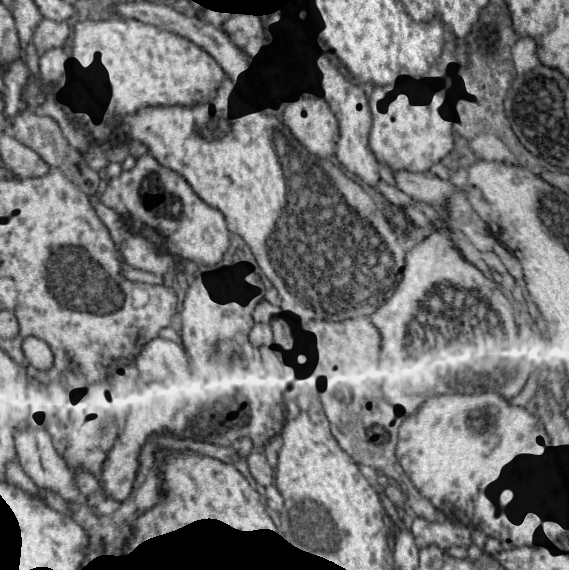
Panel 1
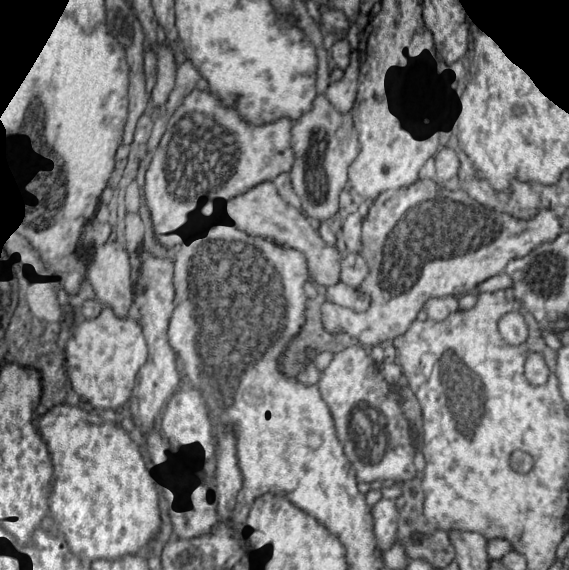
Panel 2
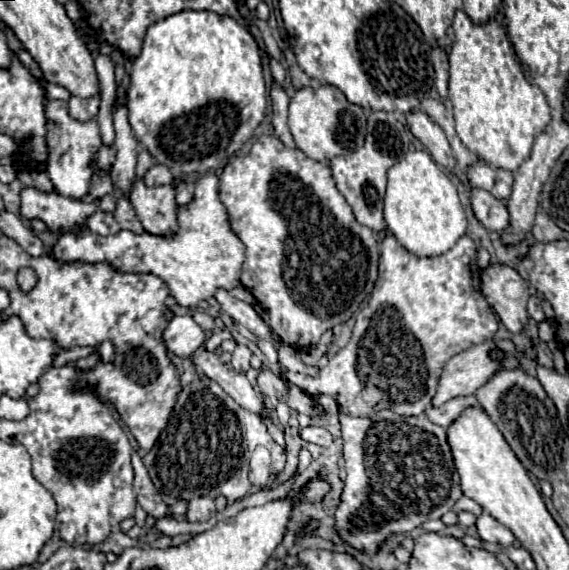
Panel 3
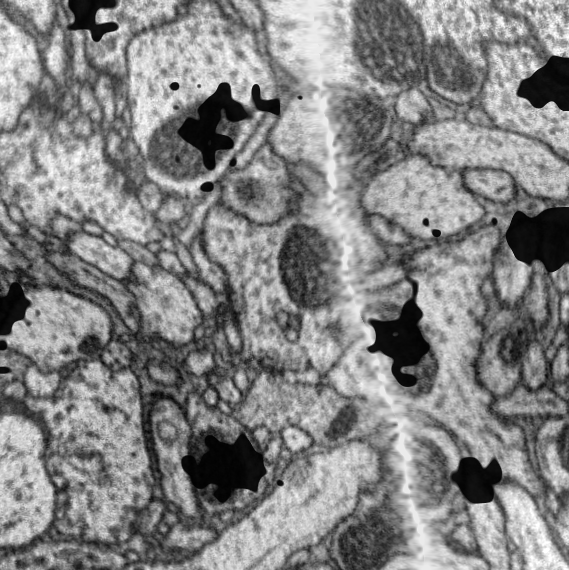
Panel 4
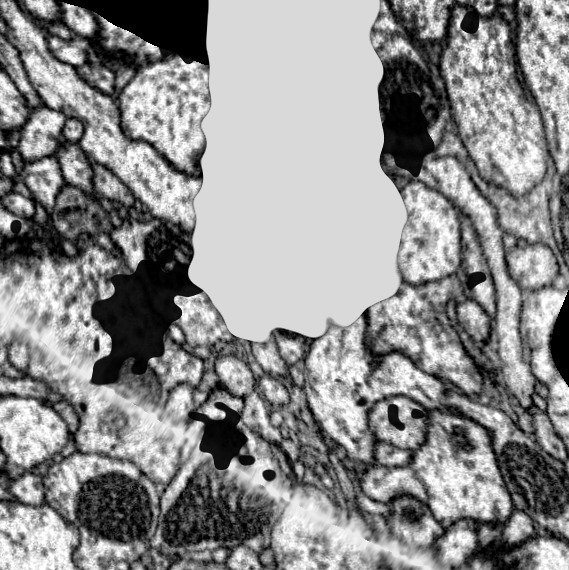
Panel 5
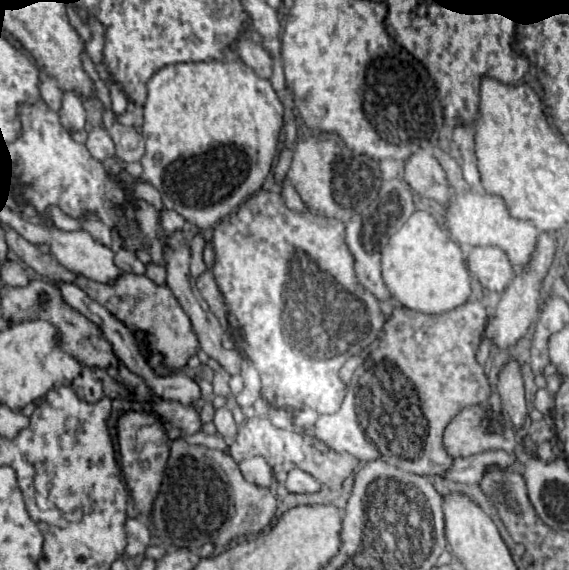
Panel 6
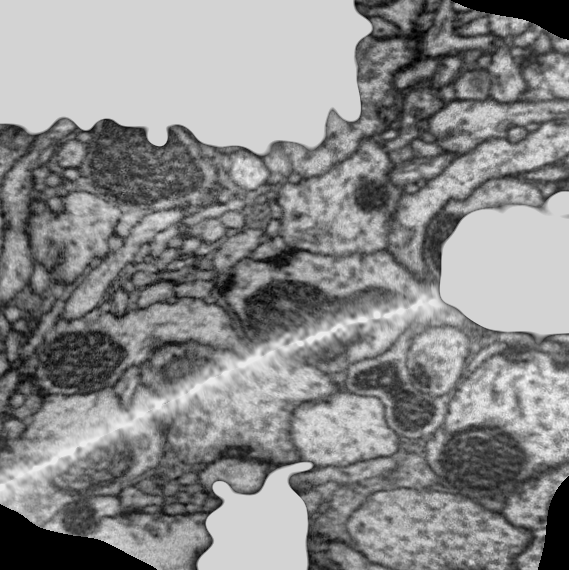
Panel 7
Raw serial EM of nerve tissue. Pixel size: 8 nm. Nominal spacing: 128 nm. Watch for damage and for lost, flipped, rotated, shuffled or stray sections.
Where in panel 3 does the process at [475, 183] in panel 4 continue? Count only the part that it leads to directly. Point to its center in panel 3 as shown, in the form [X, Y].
[485, 207]

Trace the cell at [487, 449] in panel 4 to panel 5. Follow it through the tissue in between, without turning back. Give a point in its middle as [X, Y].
[405, 319]

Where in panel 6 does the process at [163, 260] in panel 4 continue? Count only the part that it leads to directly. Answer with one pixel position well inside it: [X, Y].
[156, 273]

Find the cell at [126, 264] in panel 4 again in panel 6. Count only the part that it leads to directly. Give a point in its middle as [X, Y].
[77, 251]

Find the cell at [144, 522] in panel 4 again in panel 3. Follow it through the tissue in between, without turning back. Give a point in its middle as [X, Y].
[148, 498]

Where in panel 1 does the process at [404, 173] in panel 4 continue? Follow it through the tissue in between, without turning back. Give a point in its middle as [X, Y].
[412, 124]

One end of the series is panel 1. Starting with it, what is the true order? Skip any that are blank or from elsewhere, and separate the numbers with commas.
1, 2, 5, 7, 3, 6, 4

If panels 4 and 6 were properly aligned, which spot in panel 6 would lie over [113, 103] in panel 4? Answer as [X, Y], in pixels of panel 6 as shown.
[129, 133]

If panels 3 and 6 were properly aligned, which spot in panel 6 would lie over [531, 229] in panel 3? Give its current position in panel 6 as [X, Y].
[543, 292]

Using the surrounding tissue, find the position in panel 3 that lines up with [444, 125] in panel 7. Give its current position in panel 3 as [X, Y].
[77, 174]

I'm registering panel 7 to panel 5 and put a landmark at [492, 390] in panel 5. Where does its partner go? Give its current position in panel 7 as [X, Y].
[189, 462]

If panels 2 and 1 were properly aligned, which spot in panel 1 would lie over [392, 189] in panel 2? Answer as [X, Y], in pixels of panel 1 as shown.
[287, 428]

